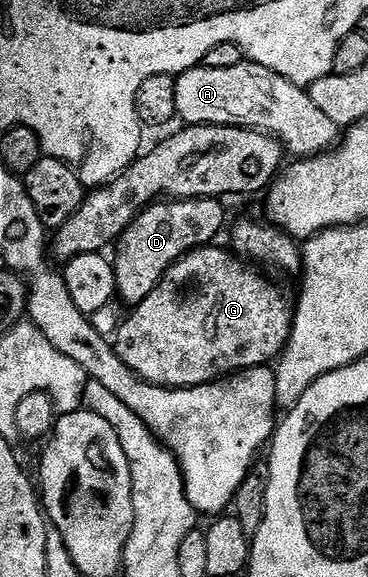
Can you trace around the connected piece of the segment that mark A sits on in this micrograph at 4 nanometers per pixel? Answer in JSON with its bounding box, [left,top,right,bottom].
[176,59,338,159]

